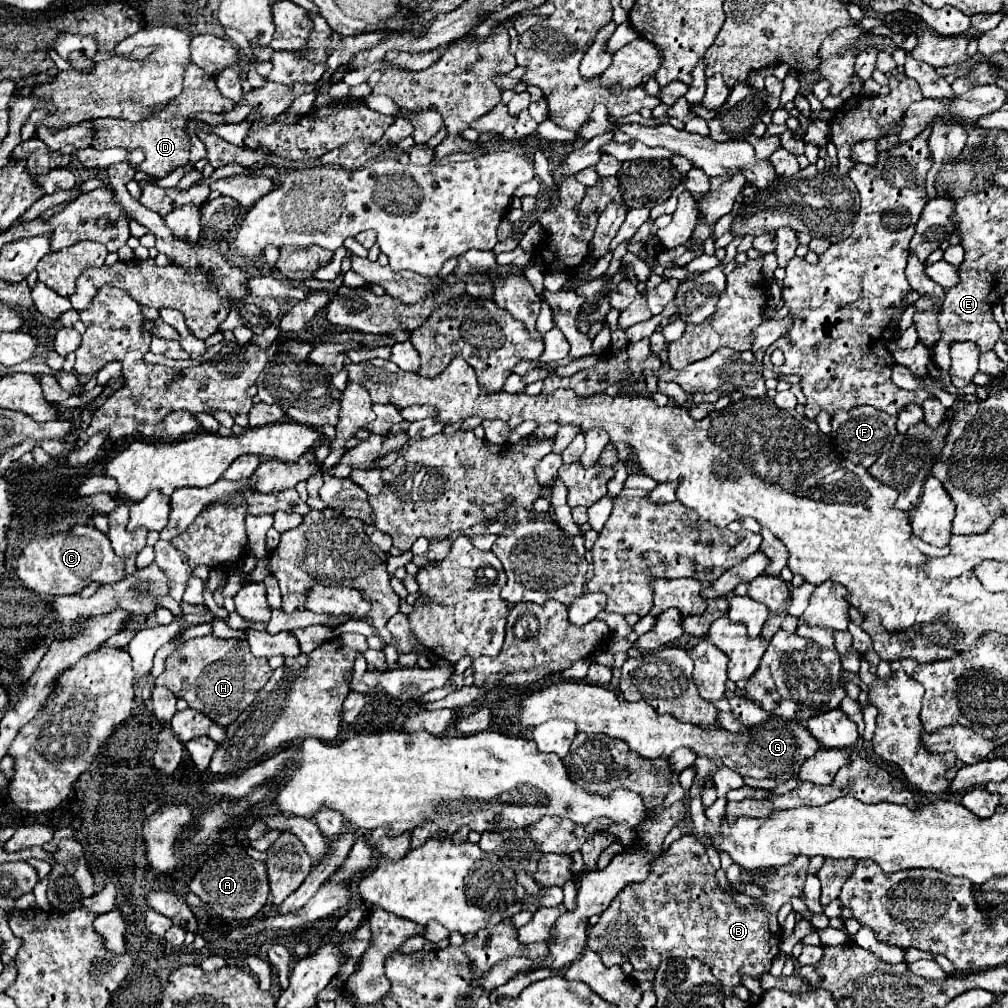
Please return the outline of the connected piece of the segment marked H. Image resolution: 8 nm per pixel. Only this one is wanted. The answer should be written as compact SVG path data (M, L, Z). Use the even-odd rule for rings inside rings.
M213 635L195 637L185 641L165 659L165 671L157 677L155 685L169 687L175 697L185 699L191 709L205 713L219 725L231 725L239 713L249 707L273 675L267 659L253 657L247 641L241 639L219 639Z

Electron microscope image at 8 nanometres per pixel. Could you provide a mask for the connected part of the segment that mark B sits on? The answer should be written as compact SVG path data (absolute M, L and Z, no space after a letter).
M683 835L653 861L651 873L643 883L629 883L611 901L597 925L589 929L587 947L599 953L607 967L629 961L637 971L659 967L665 959L697 957L717 977L725 997L731 997L743 975L759 979L761 973L771 969L781 945L778 912L783 903L803 891L807 867L807 857L795 857L789 865L773 869L765 879L743 869L743 885L767 885L767 891L757 899L759 909L755 905L741 907L737 901L729 901L735 889L725 891L715 879L705 847L693 835Z

